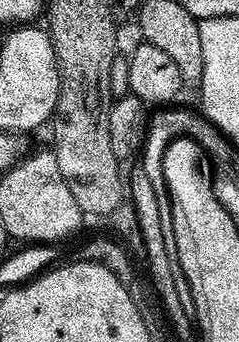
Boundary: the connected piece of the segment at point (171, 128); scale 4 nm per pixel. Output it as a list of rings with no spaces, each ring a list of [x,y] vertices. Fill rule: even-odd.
[[[166,105],[149,116],[146,125],[146,141],[142,145],[140,152],[140,162],[148,175],[149,184],[152,185],[153,195],[156,197],[157,210],[160,216],[161,232],[164,237],[164,252],[167,253],[168,261],[171,263],[172,279],[176,285],[177,296],[180,297],[180,304],[186,311],[193,312],[194,302],[192,293],[188,289],[188,281],[180,269],[178,254],[176,253],[176,237],[174,236],[174,226],[172,225],[172,209],[170,208],[170,194],[166,192],[166,182],[162,172],[162,158],[166,152],[166,146],[173,139],[188,138],[200,144],[206,143],[207,147],[214,147],[214,151],[222,151],[222,143],[218,143],[218,128],[197,110],[189,111],[186,107],[179,105]]]

